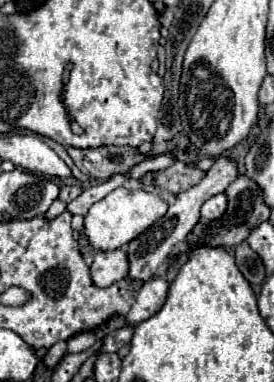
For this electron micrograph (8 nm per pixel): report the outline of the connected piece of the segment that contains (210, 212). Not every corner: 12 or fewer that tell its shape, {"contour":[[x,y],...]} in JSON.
{"contour":[[216,194],[202,206],[202,218],[224,216],[228,198]]}

